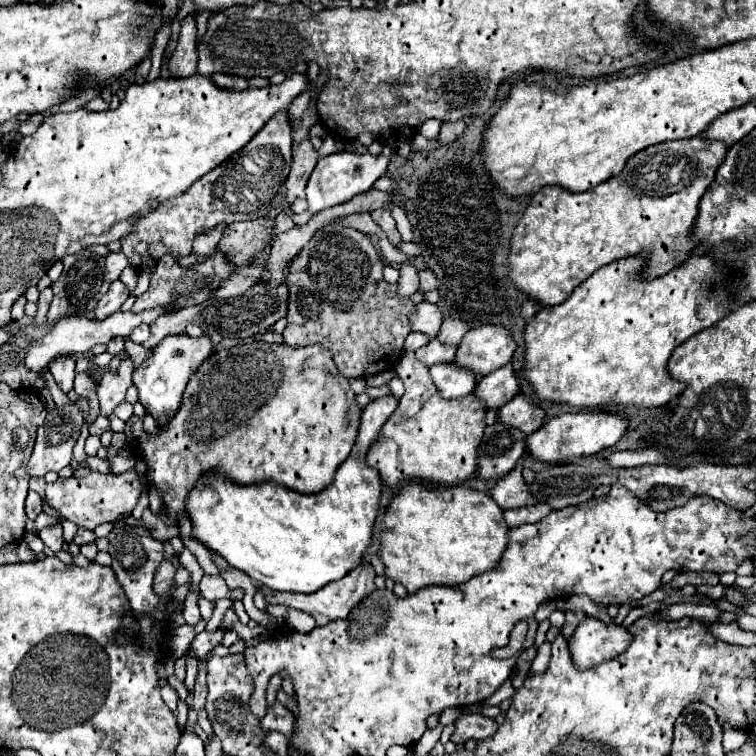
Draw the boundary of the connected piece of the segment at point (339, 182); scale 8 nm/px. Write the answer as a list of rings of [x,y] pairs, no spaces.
[[[341,151],[341,153],[333,153],[333,155],[327,155],[327,157],[321,157],[309,177],[309,183],[307,183],[307,189],[305,189],[305,195],[308,204],[308,210],[311,213],[319,213],[327,207],[333,207],[333,205],[339,205],[343,201],[349,201],[353,199],[355,195],[359,193],[365,193],[373,187],[373,183],[385,175],[385,169],[387,169],[387,163],[389,159],[385,155],[369,155],[369,153],[363,153],[363,155],[357,155],[357,153],[347,153],[347,151]]]

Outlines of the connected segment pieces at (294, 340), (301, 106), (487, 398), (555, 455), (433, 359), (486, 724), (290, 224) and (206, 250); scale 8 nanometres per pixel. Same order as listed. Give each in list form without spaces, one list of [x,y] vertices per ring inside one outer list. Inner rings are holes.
[[[339,223],[325,225],[313,235],[307,247],[301,249],[297,259],[291,263],[291,271],[287,273],[289,311],[287,327],[283,331],[285,343],[291,347],[305,347],[313,343],[329,347],[343,377],[367,377],[393,369],[397,359],[405,353],[403,341],[411,331],[409,315],[415,307],[411,299],[397,295],[397,285],[391,285],[383,279],[383,263],[367,235],[363,235],[361,245],[361,235],[363,233]]]
[[[307,89],[301,95],[296,97],[289,108],[289,118],[293,128],[297,127],[297,124],[299,124],[301,119],[301,115],[303,115],[304,111],[308,107],[308,103],[310,101],[309,91],[310,89]]]
[[[505,365],[479,379],[475,395],[487,403],[487,407],[503,407],[519,393],[519,381],[515,377],[513,365]]]
[[[579,411],[579,413],[563,413],[553,417],[539,431],[527,437],[527,451],[535,461],[543,463],[559,463],[573,457],[589,457],[603,449],[613,447],[627,429],[627,419],[619,413],[607,411]]]
[[[431,339],[425,347],[415,351],[415,357],[427,367],[431,367],[437,363],[451,363],[455,351],[457,351],[457,345],[445,345],[445,343],[439,343],[437,339]]]
[[[469,713],[469,715],[459,715],[455,721],[455,731],[451,735],[451,741],[455,745],[465,743],[469,739],[487,739],[497,731],[497,723],[489,717],[483,717],[481,713]]]
[[[281,212],[277,217],[275,217],[275,234],[278,235],[279,233],[288,231],[295,226],[293,219],[290,215],[286,214],[285,212]]]
[[[221,223],[217,225],[215,229],[211,229],[207,235],[199,235],[195,241],[193,241],[193,253],[197,255],[211,255],[219,243],[219,237],[223,235],[223,229],[227,227],[227,223]]]

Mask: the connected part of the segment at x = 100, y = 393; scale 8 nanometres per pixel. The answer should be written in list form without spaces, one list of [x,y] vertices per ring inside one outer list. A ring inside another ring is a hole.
[[[123,357],[117,371],[107,369],[101,375],[101,379],[97,381],[97,397],[99,397],[101,413],[105,417],[109,417],[111,411],[119,403],[123,403],[125,393],[127,393],[127,389],[131,385],[131,373],[133,373],[133,361],[129,357]]]

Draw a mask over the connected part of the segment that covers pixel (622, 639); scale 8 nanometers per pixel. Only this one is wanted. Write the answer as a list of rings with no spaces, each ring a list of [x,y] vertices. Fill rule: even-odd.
[[[585,617],[569,639],[569,655],[577,669],[589,669],[623,653],[631,639],[633,637],[625,627]]]

